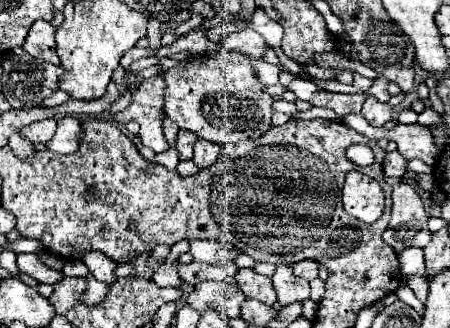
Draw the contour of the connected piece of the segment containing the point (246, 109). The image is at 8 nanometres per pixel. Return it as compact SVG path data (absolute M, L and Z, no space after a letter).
M219 47L217 53L207 55L205 59L195 59L191 63L171 67L163 75L163 81L165 81L165 113L181 129L195 133L199 139L225 145L225 143L237 143L241 139L261 137L271 127L273 97L263 91L265 85L257 79L255 69L251 67L251 59L243 51Z

